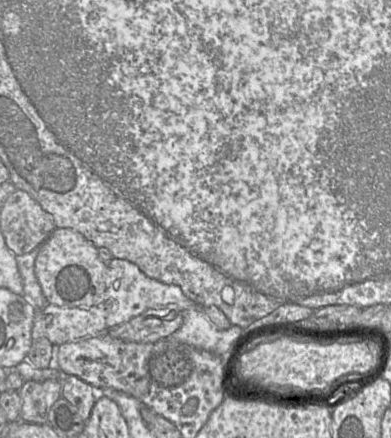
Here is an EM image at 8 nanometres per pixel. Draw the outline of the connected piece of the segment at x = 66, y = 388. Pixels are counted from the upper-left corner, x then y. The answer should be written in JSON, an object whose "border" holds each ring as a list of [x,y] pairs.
{"border":[[[74,375],[62,378],[61,397],[75,406],[81,417],[87,422],[100,390]]]}

